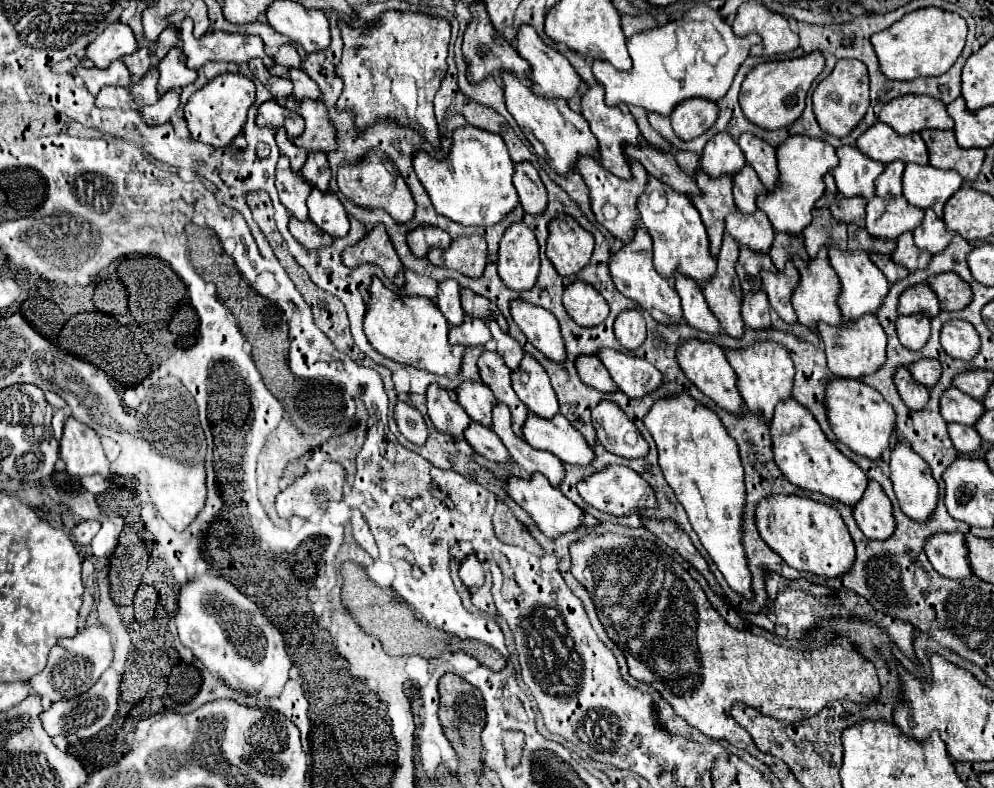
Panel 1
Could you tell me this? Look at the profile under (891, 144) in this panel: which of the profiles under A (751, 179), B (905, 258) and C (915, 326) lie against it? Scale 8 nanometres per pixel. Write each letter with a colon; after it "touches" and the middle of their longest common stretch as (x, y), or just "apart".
A: apart
B: apart
C: apart

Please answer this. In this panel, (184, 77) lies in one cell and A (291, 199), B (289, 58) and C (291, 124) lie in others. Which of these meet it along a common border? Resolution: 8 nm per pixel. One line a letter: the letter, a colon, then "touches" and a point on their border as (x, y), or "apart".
A: apart
B: apart
C: apart

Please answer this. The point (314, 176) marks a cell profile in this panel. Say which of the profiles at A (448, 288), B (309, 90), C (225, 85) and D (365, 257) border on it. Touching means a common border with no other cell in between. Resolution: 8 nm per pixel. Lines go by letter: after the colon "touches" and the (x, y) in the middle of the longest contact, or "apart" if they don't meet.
A: apart
B: apart
C: apart
D: apart

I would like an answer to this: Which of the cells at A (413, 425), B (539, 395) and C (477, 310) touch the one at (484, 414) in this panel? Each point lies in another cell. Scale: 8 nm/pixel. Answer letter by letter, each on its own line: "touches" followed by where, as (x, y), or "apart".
A: apart
B: apart
C: apart

